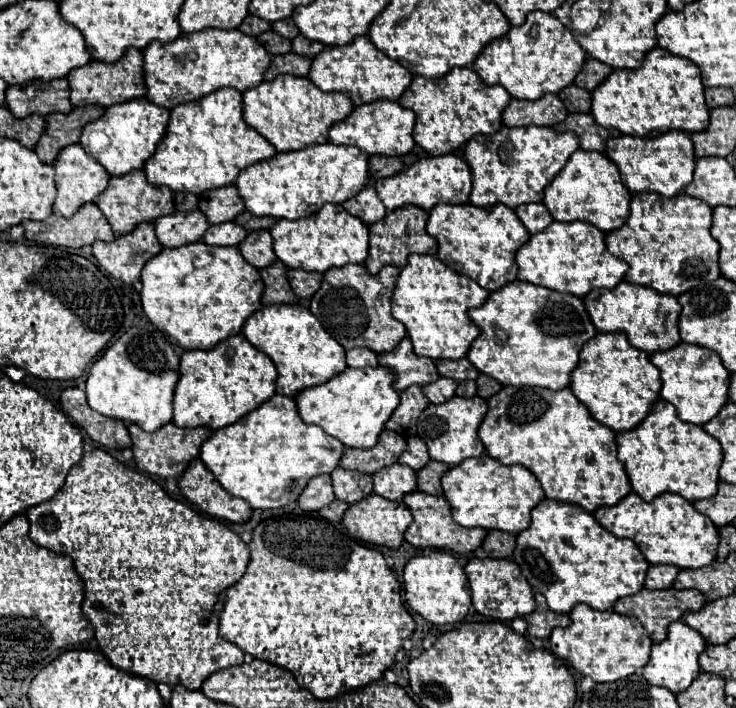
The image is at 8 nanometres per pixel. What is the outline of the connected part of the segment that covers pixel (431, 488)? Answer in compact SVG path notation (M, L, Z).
M429 461L429 465L425 465L425 469L417 471L417 489L425 491L429 495L441 495L441 475L449 469L449 465L439 463L439 461Z

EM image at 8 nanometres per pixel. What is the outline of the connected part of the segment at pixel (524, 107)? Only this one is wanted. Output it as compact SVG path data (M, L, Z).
M545 95L537 101L521 101L511 99L505 111L501 113L503 125L507 127L529 127L529 125L543 125L551 127L567 117L567 109L563 107L557 95Z

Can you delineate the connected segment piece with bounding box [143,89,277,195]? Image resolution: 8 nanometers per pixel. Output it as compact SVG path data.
M217 89L201 101L171 109L167 133L143 171L151 185L167 185L171 191L199 195L207 189L233 185L241 169L271 159L275 153L273 145L245 123L241 93L237 89Z

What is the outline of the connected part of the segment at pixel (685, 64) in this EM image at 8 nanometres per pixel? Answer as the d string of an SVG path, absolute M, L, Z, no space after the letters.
M661 47L651 49L639 67L613 71L601 85L597 85L593 91L591 115L601 127L643 139L657 137L671 129L695 133L709 125L709 109L703 97L699 67Z

